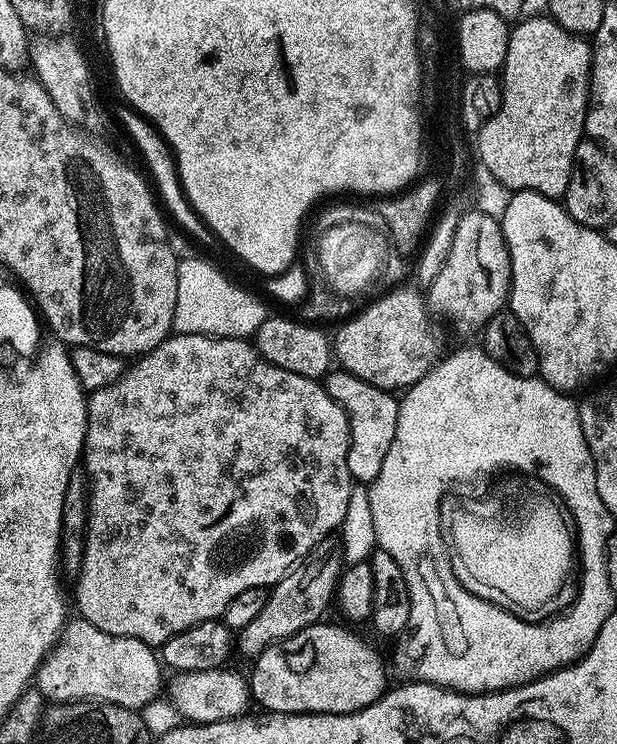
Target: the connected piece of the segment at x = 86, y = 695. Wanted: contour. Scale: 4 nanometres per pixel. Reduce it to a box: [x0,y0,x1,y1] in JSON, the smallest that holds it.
[34,619,162,710]

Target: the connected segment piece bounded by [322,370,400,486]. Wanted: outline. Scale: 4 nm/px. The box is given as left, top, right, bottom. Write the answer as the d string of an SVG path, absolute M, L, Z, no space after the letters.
M343 370L329 371L322 380L326 394L348 416L348 469L353 481L365 486L378 478L378 470L382 470L382 458L386 458L386 450L390 450L390 442L394 442L394 430L398 430L398 410L400 400L389 389L370 386L370 382L362 382L354 374Z

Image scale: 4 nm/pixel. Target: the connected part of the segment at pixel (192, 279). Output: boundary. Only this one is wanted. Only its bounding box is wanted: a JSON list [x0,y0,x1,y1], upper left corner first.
[172,260,266,340]

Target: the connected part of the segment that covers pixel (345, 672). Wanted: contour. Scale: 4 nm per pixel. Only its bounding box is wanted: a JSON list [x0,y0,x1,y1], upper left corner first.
[250,622,390,714]

